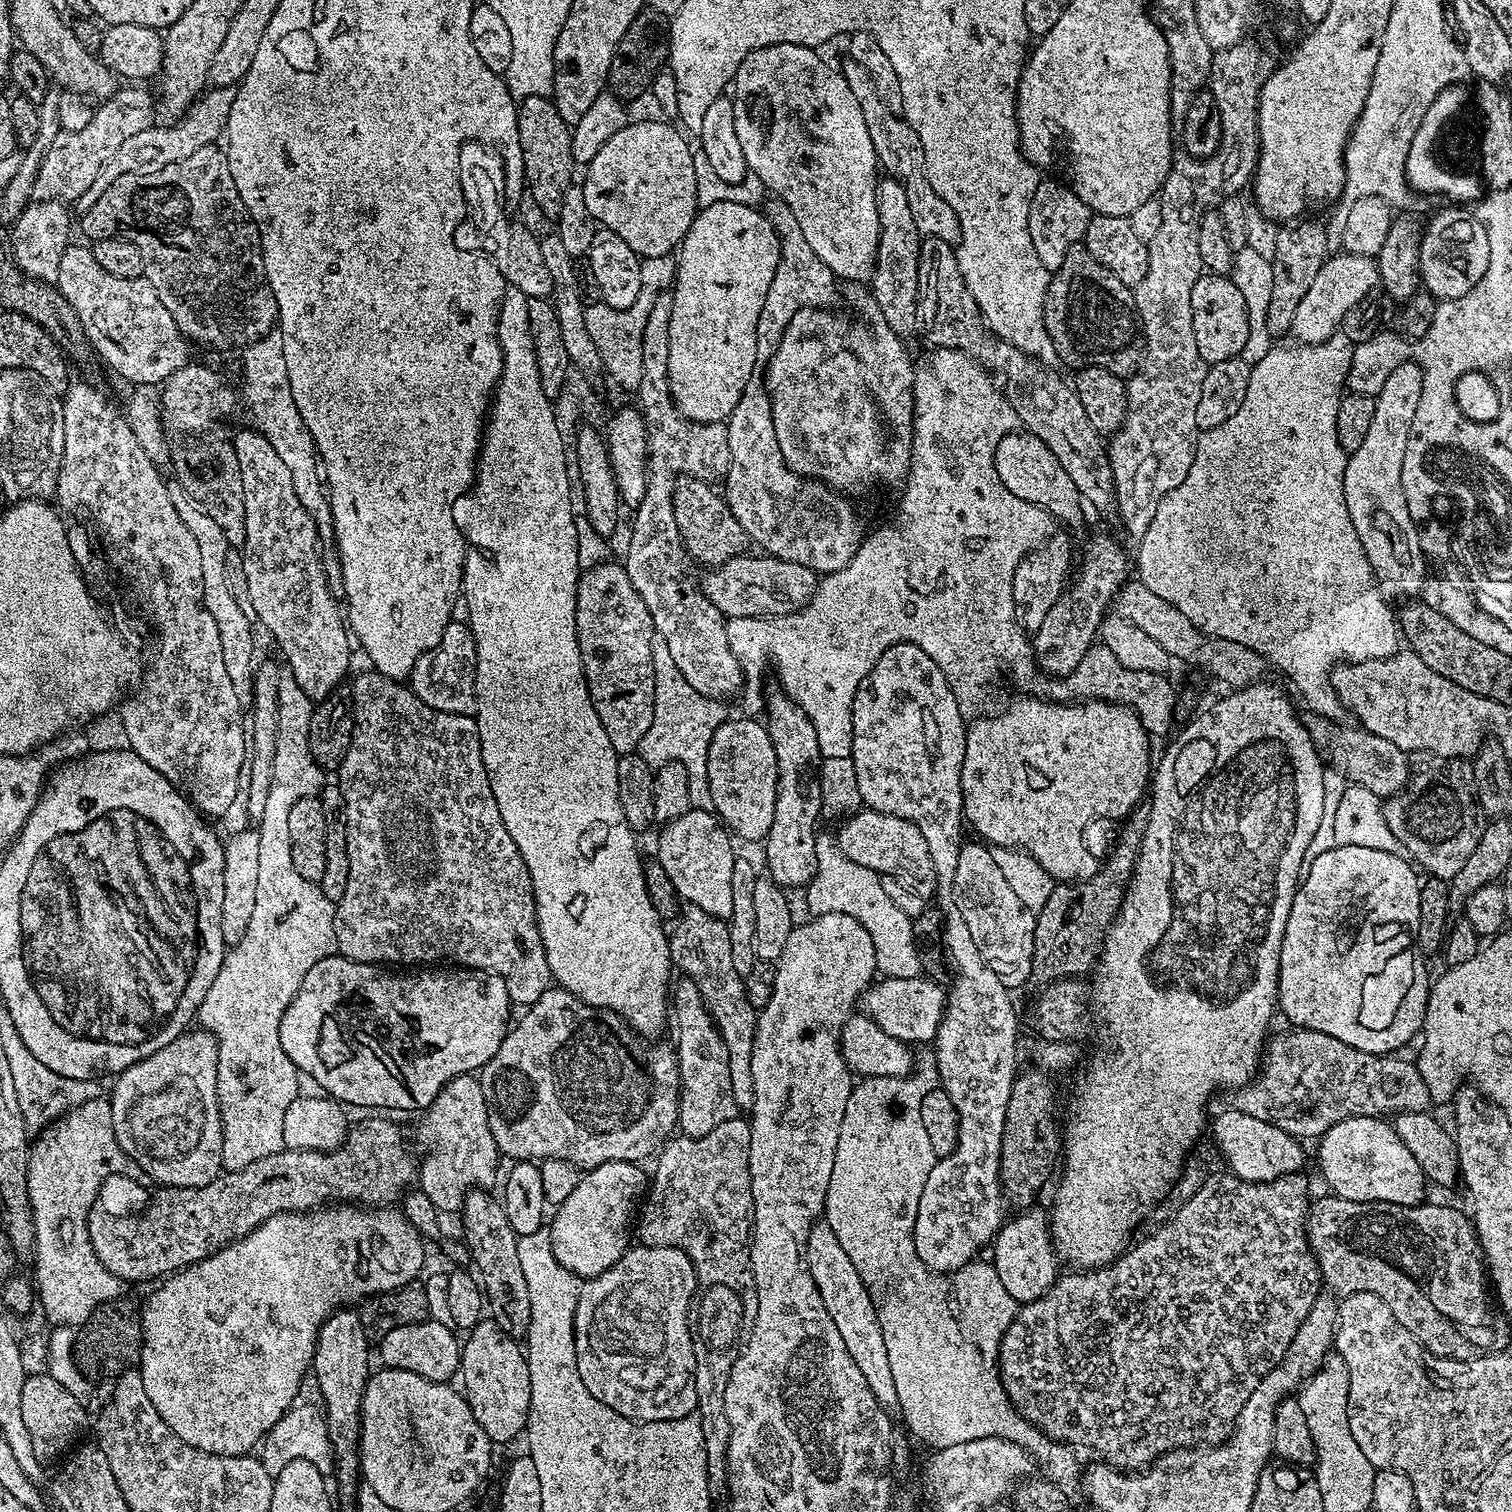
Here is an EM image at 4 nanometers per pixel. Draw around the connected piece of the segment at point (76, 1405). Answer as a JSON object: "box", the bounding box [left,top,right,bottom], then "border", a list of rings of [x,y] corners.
{"box":[21,1372,86,1465],"border":[[[47,1372],[27,1375],[23,1382],[21,1411],[26,1432],[33,1444],[34,1458],[42,1465],[50,1464],[62,1452],[71,1449],[72,1440],[76,1439],[86,1424],[86,1412],[83,1401],[78,1400]]]}

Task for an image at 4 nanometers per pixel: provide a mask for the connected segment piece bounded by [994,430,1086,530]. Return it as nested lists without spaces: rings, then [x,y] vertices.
[[[1027,430],[1007,432],[996,447],[994,466],[1002,486],[1006,486],[1006,490],[1010,490],[1014,498],[1022,498],[1038,505],[1059,523],[1061,520],[1065,529],[1073,530],[1072,528],[1083,526],[1086,508],[1082,503],[1080,491],[1074,486],[1074,482],[1070,482],[1070,474],[1062,470],[1058,458],[1054,458],[1050,446],[1046,446],[1042,438],[1033,436]]]

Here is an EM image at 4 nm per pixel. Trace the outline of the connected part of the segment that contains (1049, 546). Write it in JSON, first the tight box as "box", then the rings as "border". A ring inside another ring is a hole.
{"box":[1012,531,1074,634],"border":[[[1053,531],[1043,544],[1021,558],[1012,579],[1012,614],[1015,623],[1028,634],[1035,634],[1040,629],[1050,606],[1054,606],[1054,602],[1058,602],[1058,598],[1066,590],[1066,579],[1070,574],[1068,566],[1071,562],[1073,565],[1074,556],[1072,560],[1072,548],[1068,545],[1069,533],[1059,531]]]}

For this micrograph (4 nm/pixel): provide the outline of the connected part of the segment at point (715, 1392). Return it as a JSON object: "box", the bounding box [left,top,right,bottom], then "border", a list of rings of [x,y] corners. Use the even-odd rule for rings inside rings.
{"box":[638,1118,758,1502],"border":[[[737,1118],[730,1122],[722,1122],[722,1126],[714,1126],[710,1134],[697,1140],[683,1134],[677,1135],[677,1140],[669,1139],[655,1157],[656,1173],[651,1173],[650,1183],[638,1212],[639,1243],[644,1246],[670,1246],[682,1250],[687,1254],[691,1271],[696,1277],[692,1324],[692,1345],[696,1363],[694,1390],[698,1390],[696,1412],[702,1422],[708,1489],[713,1501],[716,1502],[723,1501],[728,1494],[730,1418],[726,1418],[726,1382],[730,1382],[730,1370],[744,1343],[748,1341],[748,1335],[752,1332],[758,1314],[758,1294],[751,1264],[753,1231],[752,1179],[750,1178],[751,1129],[751,1123],[747,1119]]]}

